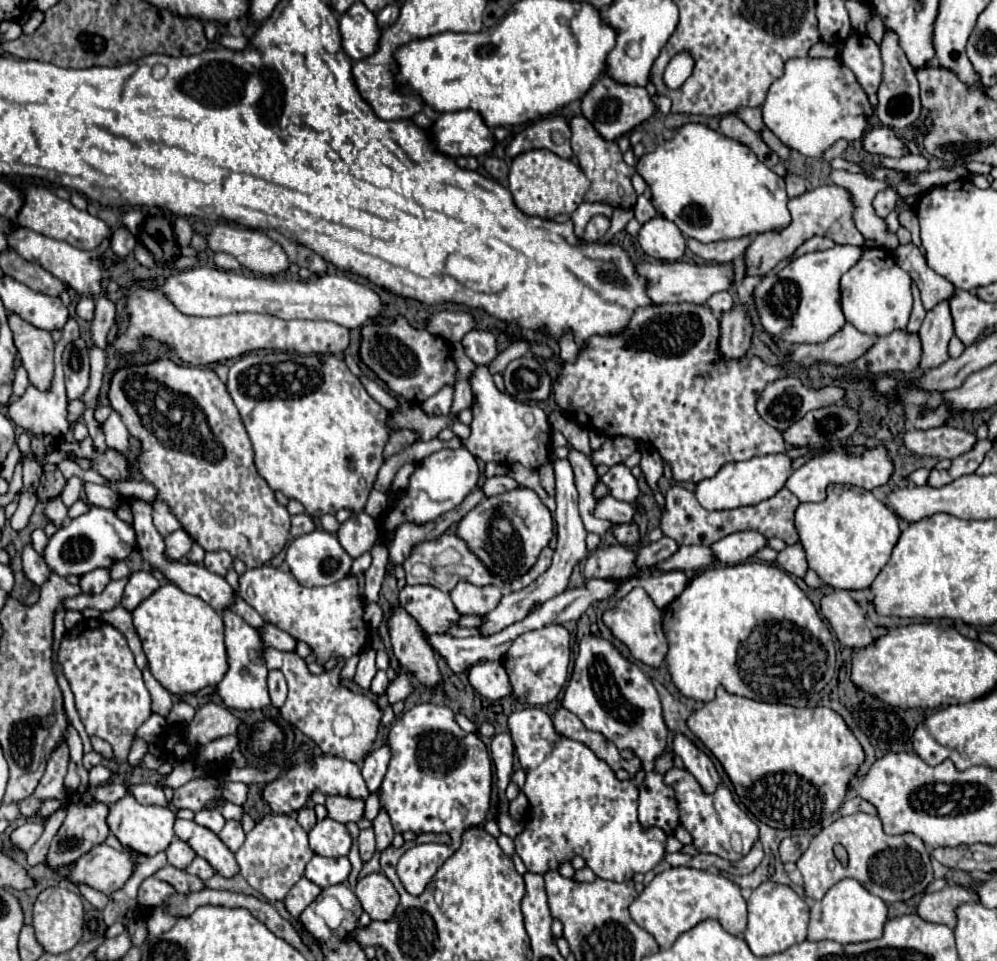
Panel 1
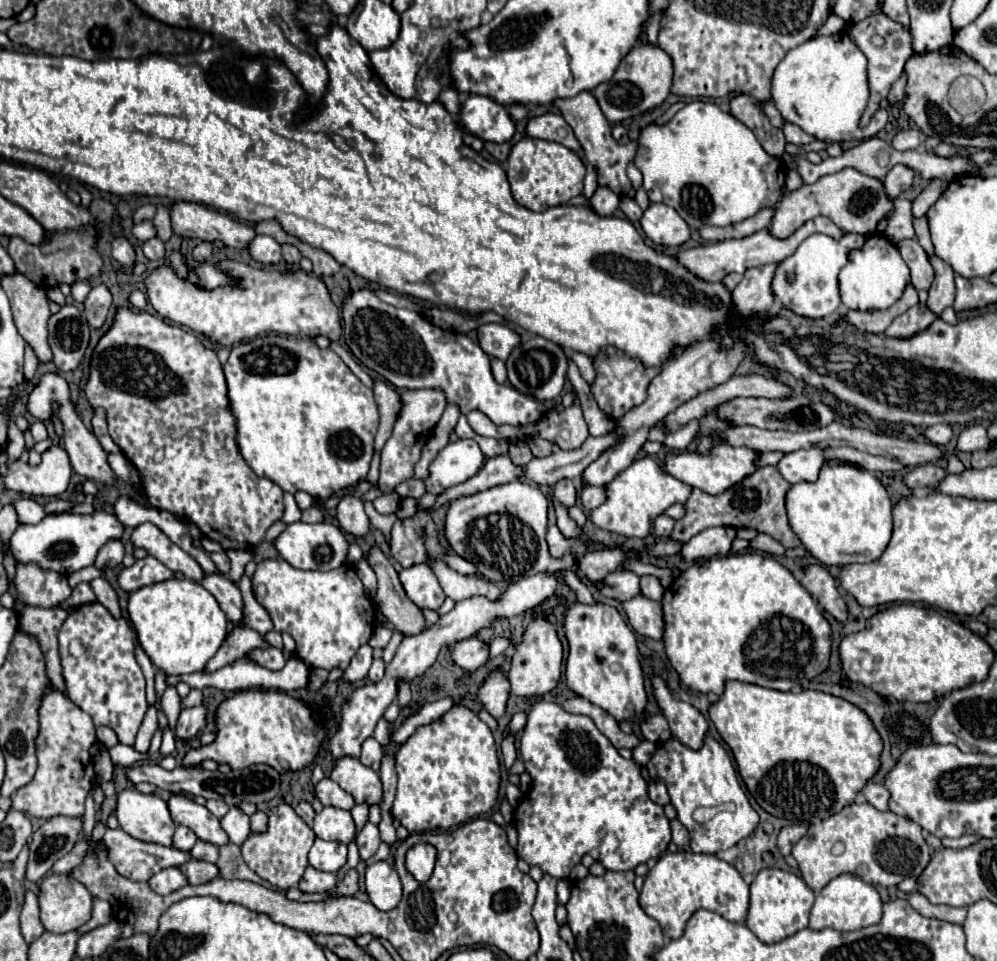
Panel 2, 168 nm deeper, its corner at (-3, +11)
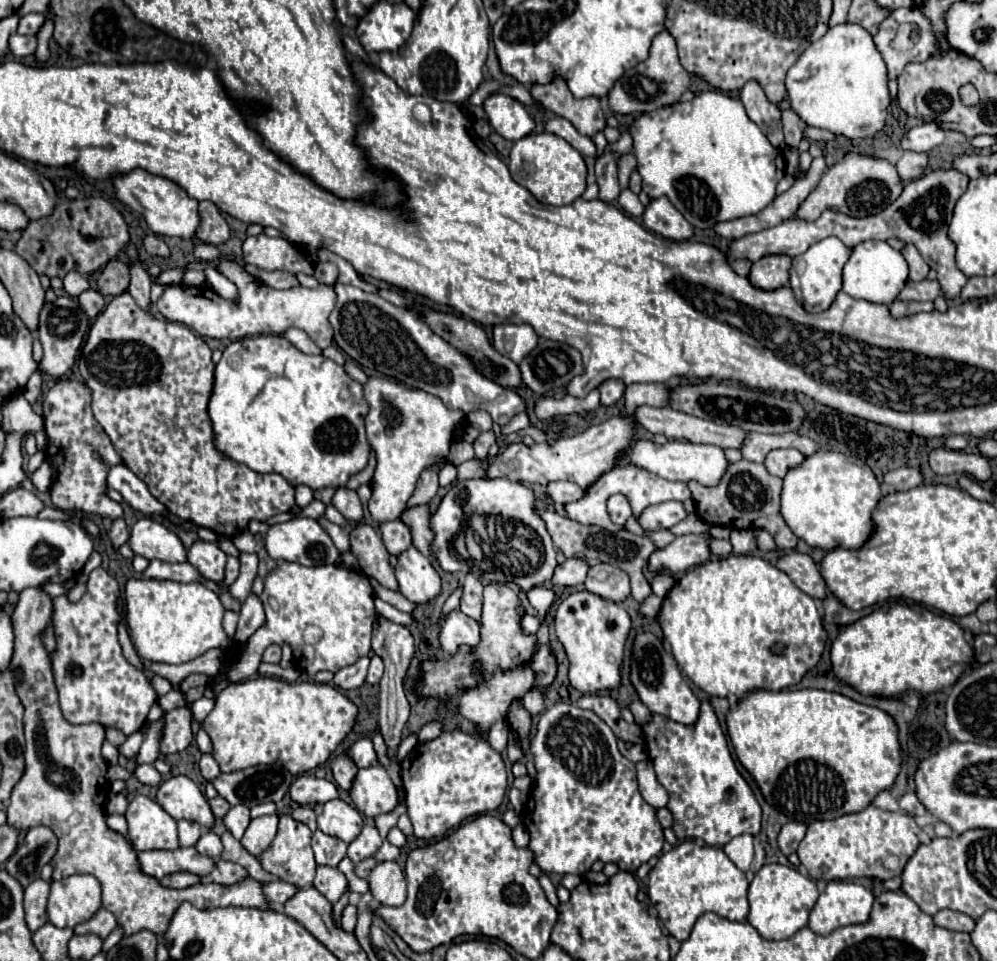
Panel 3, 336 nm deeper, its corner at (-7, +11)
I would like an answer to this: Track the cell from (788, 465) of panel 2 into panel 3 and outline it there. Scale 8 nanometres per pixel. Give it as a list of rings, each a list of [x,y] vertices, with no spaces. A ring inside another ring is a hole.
[[[776,449],[770,451],[766,457],[766,469],[770,475],[786,477],[786,473],[794,467],[800,467],[804,463],[804,455],[798,449]]]

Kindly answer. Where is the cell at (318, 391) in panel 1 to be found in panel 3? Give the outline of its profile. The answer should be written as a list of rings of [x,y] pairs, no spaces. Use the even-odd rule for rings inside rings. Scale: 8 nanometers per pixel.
[[[258,335],[258,337],[244,337],[238,339],[234,343],[230,343],[220,359],[220,363],[216,365],[216,379],[214,379],[214,391],[212,391],[212,399],[208,403],[208,413],[212,419],[212,427],[216,431],[216,447],[220,447],[220,451],[224,455],[228,455],[230,459],[244,463],[246,467],[250,467],[256,473],[278,473],[282,475],[292,487],[296,485],[308,485],[312,491],[318,489],[326,489],[326,487],[342,487],[346,485],[348,477],[360,473],[366,463],[368,463],[368,453],[370,453],[370,443],[366,437],[366,427],[364,427],[364,419],[368,415],[370,407],[364,399],[364,387],[354,381],[346,369],[338,363],[334,363],[332,359],[324,357],[324,355],[306,355],[302,351],[298,351],[288,339],[284,339],[282,335]]]

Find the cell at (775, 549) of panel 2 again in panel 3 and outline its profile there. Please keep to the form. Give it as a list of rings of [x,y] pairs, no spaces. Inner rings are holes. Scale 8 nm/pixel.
[[[734,529],[730,535],[730,543],[734,547],[734,553],[752,553],[758,549],[756,537],[750,529],[740,529],[740,531]]]

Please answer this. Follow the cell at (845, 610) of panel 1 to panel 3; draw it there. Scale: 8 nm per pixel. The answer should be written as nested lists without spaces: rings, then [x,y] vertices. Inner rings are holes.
[[[788,553],[776,563],[776,567],[782,569],[796,583],[796,587],[810,597],[822,601],[826,599],[826,581],[812,557],[804,553]]]

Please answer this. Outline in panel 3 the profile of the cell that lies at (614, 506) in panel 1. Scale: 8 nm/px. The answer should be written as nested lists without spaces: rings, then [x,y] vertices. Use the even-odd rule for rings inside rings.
[[[556,481],[548,485],[548,495],[556,501],[556,503],[572,503],[578,501],[586,495],[586,489],[576,487],[576,483],[568,483],[568,481]]]

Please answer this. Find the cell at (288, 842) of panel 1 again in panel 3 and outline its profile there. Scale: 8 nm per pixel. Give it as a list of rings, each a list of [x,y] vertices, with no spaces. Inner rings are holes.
[[[282,815],[274,841],[270,843],[266,851],[260,853],[262,869],[300,889],[310,887],[314,879],[314,871],[316,871],[316,861],[314,861],[314,853],[310,847],[310,839],[312,839],[312,831],[304,823],[292,819],[292,815]]]

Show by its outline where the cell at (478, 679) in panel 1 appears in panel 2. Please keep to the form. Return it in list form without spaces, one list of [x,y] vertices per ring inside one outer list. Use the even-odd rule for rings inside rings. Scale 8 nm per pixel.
[[[472,635],[472,637],[462,639],[460,643],[452,645],[450,647],[450,657],[458,667],[472,673],[488,661],[488,647],[476,635]]]

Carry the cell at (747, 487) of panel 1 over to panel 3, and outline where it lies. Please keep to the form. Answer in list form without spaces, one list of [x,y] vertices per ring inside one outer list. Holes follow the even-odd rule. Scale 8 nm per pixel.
[[[640,439],[634,441],[634,447],[630,447],[618,461],[618,465],[626,465],[626,463],[644,467],[668,481],[684,481],[684,483],[698,481],[704,487],[716,487],[730,465],[724,449],[716,445],[696,445],[688,441],[668,441],[664,445],[656,445],[652,441],[640,441]]]

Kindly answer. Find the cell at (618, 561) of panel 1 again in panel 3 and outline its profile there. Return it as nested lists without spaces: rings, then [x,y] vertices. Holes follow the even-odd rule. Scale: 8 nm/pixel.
[[[566,559],[562,565],[556,567],[552,583],[554,585],[562,585],[562,587],[570,587],[570,589],[578,589],[584,585],[586,575],[588,575],[590,565],[584,559]]]

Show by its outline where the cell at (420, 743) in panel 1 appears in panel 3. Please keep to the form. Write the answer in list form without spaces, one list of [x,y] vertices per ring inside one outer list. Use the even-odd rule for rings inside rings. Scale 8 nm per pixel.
[[[462,729],[446,731],[440,737],[418,743],[400,763],[400,775],[406,793],[406,813],[414,825],[414,835],[420,839],[434,839],[446,835],[450,829],[458,827],[468,817],[476,817],[498,809],[506,793],[506,767],[502,755],[492,749],[490,741],[480,735],[470,735]]]

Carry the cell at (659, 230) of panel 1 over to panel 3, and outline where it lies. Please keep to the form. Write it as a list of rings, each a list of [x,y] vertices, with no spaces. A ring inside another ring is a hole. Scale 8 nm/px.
[[[668,197],[652,199],[644,211],[644,227],[664,239],[686,241],[692,237],[692,225],[682,217],[682,213],[668,201]]]

